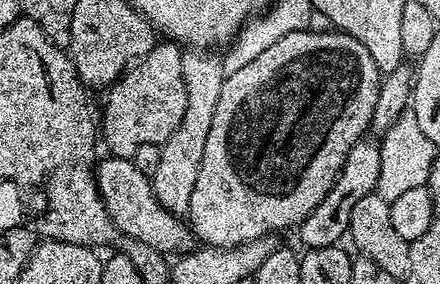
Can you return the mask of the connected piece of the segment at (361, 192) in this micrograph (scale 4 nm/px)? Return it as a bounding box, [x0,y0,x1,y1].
[299,140,381,248]

